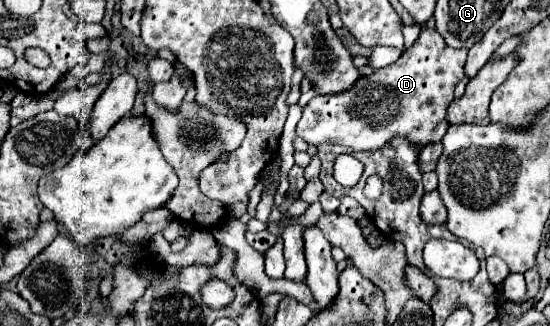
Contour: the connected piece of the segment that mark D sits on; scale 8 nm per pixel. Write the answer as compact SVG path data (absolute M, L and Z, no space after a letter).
M424 26L420 38L414 42L412 48L404 50L398 62L376 70L372 76L362 76L352 90L344 94L326 94L316 96L304 106L302 118L296 126L296 134L304 138L308 144L340 144L348 146L352 150L376 150L384 146L394 136L404 136L416 146L426 146L432 142L440 142L448 130L446 110L454 100L454 88L464 78L464 62L466 62L466 48L450 48L444 38L436 32Z

